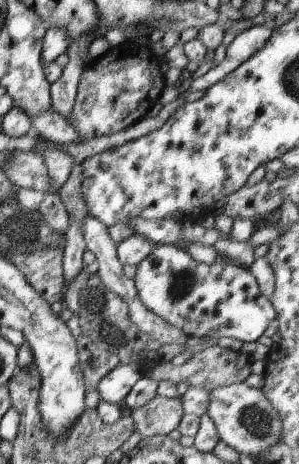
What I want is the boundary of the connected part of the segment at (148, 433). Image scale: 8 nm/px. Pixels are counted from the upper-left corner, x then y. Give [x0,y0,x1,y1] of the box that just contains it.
[130,395,183,439]

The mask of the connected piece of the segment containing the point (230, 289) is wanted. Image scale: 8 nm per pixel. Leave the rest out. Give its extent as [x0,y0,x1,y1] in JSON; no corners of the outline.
[134,244,276,342]

